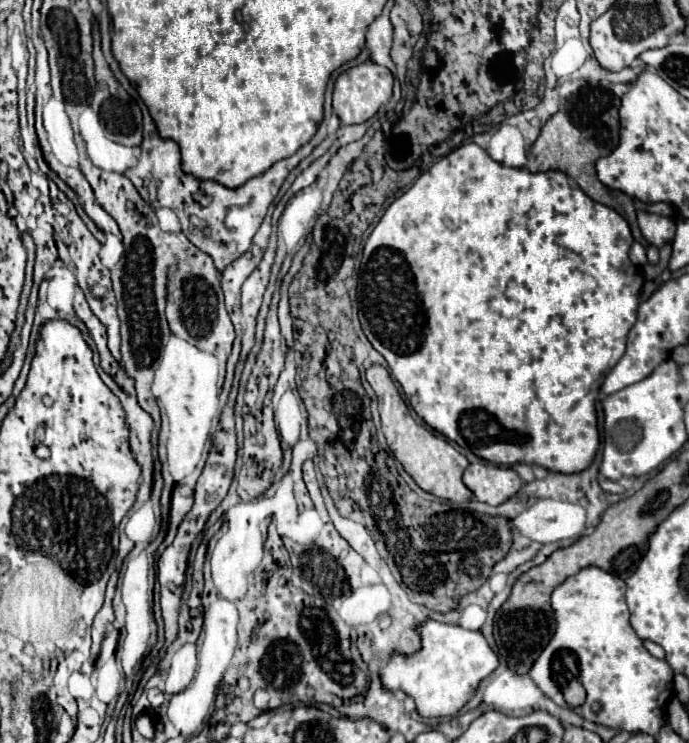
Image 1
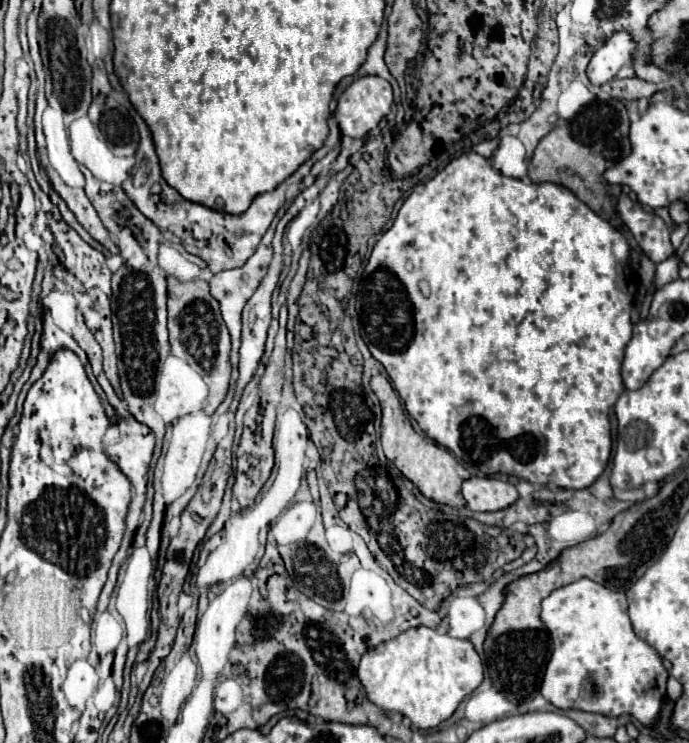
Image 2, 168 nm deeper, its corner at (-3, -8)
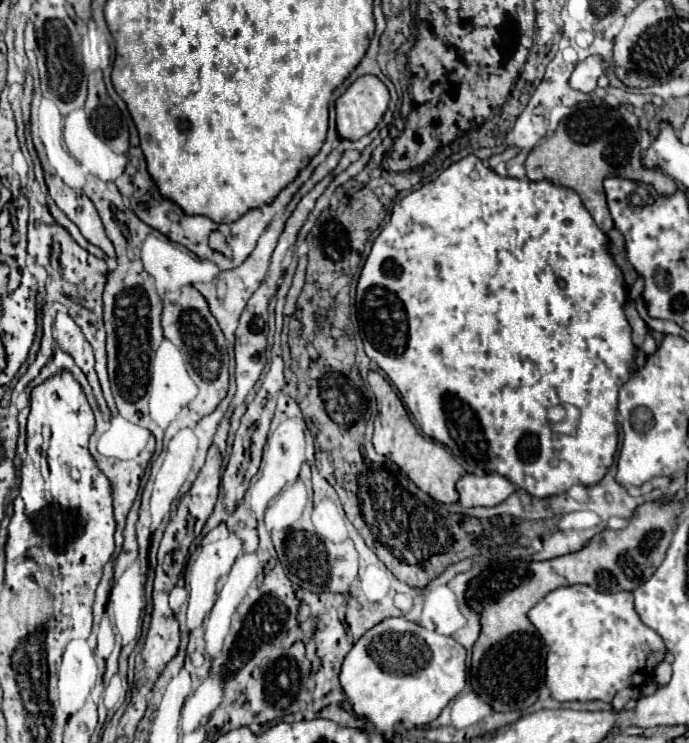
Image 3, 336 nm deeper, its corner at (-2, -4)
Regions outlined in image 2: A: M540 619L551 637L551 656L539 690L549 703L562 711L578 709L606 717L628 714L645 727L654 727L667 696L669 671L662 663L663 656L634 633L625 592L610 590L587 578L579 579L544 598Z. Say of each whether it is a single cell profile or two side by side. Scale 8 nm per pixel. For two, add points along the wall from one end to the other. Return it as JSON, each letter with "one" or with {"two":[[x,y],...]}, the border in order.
{"A":"one"}

